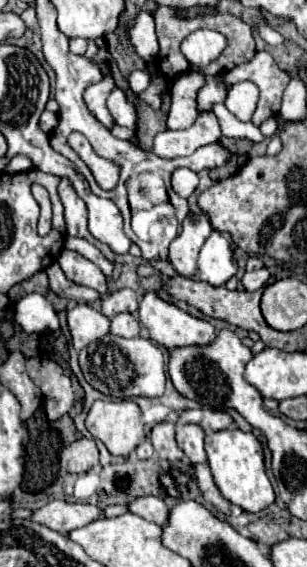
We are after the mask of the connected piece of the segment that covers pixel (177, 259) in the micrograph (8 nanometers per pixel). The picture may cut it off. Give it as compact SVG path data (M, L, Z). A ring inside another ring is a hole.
M190 213L182 221L182 231L170 243L170 249L168 249L168 259L170 259L170 263L178 275L194 277L198 251L210 233L212 233L210 221L202 213L200 215Z

